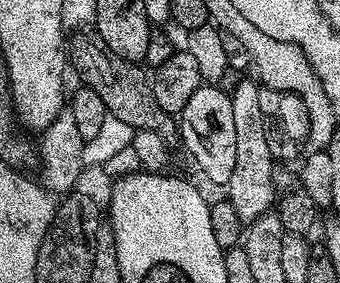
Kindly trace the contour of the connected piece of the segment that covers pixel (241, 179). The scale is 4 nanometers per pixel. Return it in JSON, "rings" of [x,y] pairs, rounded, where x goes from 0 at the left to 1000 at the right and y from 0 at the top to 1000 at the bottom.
{"rings":[[[715,279],[694,300],[691,322],[676,325],[685,371],[685,442],[697,452],[697,583],[685,583],[685,625],[674,650],[674,710],[685,739],[697,739],[697,767],[718,781],[765,774],[771,760],[800,742],[815,703],[803,654],[803,597],[812,565],[791,541],[785,495],[785,424],[768,399],[765,297],[738,279]]]}

